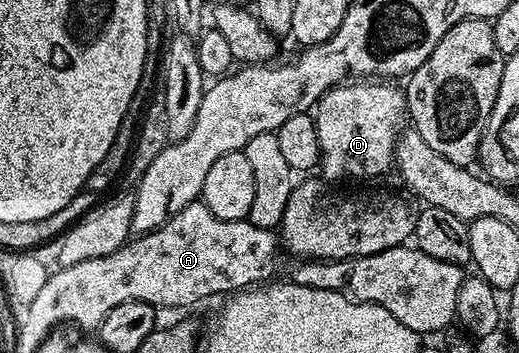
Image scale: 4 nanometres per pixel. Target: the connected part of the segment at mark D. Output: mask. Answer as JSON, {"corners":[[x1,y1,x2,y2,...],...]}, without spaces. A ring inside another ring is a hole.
{"corners":[[376,79,341,83,316,102,314,120,320,144,318,169,325,173,323,176,329,182,340,181,343,177,380,177,393,172,396,141,408,117,405,90,396,85,399,84,381,83]]}

